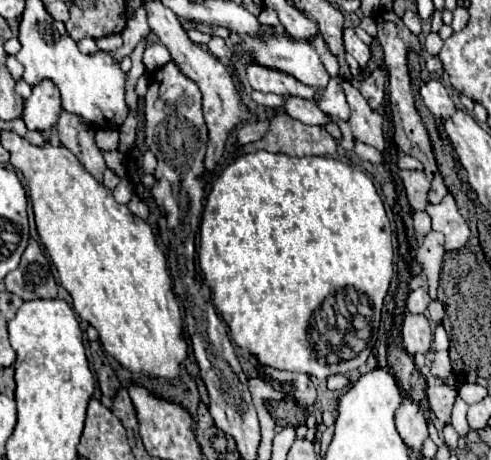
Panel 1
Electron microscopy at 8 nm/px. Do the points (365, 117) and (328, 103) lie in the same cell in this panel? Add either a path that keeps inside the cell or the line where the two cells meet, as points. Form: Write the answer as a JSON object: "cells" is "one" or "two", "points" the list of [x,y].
{"cells":"two","points":[[343,79],[343,91],[345,92],[345,97],[351,110],[351,116],[348,122]]}

